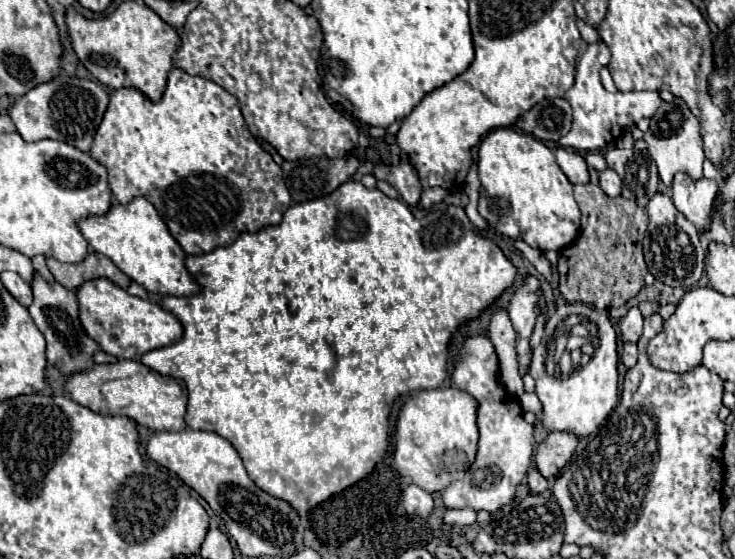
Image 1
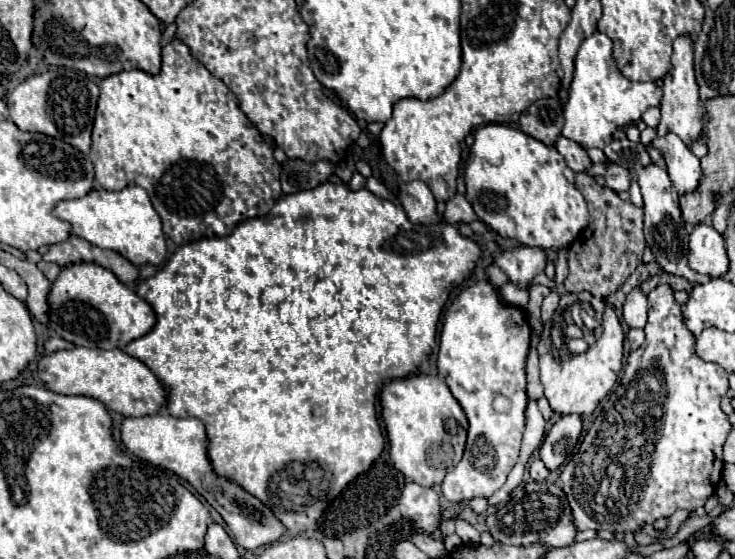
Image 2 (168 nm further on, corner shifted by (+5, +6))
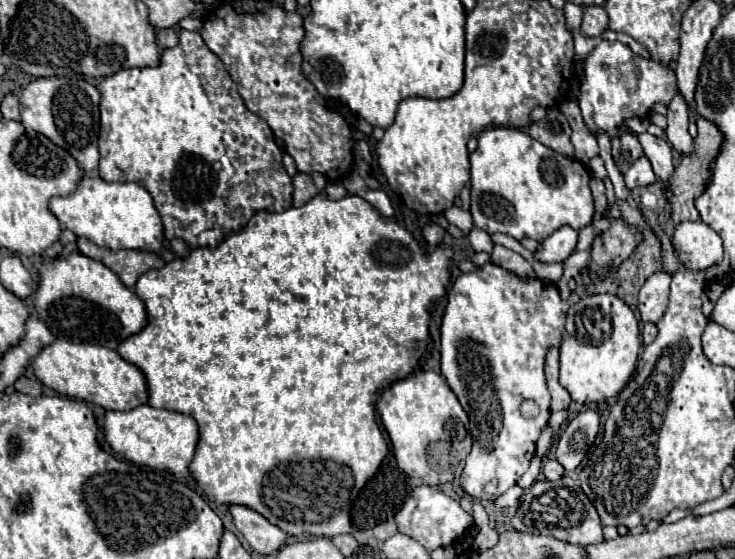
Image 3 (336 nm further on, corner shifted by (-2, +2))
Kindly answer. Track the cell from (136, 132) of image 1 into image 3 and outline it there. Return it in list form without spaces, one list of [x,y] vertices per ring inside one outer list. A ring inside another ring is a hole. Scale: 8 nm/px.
[[[181,30],[179,36],[179,44],[175,48],[167,48],[163,50],[161,56],[161,66],[157,68],[129,68],[129,70],[121,70],[109,78],[103,78],[101,84],[97,86],[101,92],[101,132],[99,132],[99,176],[105,182],[117,182],[117,170],[123,174],[125,182],[135,182],[139,186],[143,186],[155,202],[155,208],[161,214],[163,220],[163,228],[165,228],[165,238],[183,238],[187,242],[187,246],[193,248],[201,248],[201,246],[217,246],[221,244],[221,240],[225,240],[225,236],[231,236],[239,230],[243,230],[243,226],[251,220],[251,216],[259,210],[267,210],[267,212],[285,212],[291,202],[293,202],[293,184],[289,174],[283,168],[281,162],[281,150],[277,148],[275,140],[273,140],[273,132],[269,128],[269,124],[259,118],[257,114],[249,112],[243,104],[243,98],[237,92],[237,84],[231,80],[231,76],[227,74],[223,62],[205,46],[203,38],[199,32],[187,32]]]

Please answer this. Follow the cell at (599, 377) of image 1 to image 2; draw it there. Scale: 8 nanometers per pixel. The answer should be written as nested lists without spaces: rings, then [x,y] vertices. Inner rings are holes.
[[[606,304],[602,316],[602,336],[582,354],[576,354],[566,360],[558,360],[550,350],[550,334],[540,336],[538,344],[540,354],[540,380],[544,384],[544,396],[558,414],[580,414],[590,416],[602,398],[612,390],[622,370],[624,360],[624,330],[610,304]]]

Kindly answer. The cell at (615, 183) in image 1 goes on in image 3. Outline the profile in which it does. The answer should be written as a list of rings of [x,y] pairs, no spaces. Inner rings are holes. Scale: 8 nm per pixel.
[[[643,156],[641,160],[635,160],[631,164],[631,168],[623,174],[625,176],[625,186],[629,190],[633,188],[643,188],[643,186],[649,186],[655,182],[655,176],[653,176],[653,170],[651,170],[651,164],[649,160]]]

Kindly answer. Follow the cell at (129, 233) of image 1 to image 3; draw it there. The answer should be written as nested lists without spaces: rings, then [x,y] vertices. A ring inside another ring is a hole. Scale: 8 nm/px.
[[[83,176],[77,192],[67,198],[51,198],[51,212],[59,222],[77,236],[89,238],[93,244],[109,250],[145,250],[159,252],[163,248],[163,224],[153,198],[145,188],[133,182],[103,182],[99,176]]]

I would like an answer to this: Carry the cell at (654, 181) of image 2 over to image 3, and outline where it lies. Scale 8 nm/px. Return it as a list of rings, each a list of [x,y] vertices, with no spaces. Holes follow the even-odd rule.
[[[639,134],[637,136],[643,150],[645,150],[645,156],[649,158],[651,166],[653,166],[653,172],[657,176],[657,182],[661,182],[663,186],[663,196],[669,200],[673,196],[671,192],[671,176],[673,176],[673,154],[671,154],[671,146],[663,140],[663,138],[655,138],[651,134]]]

